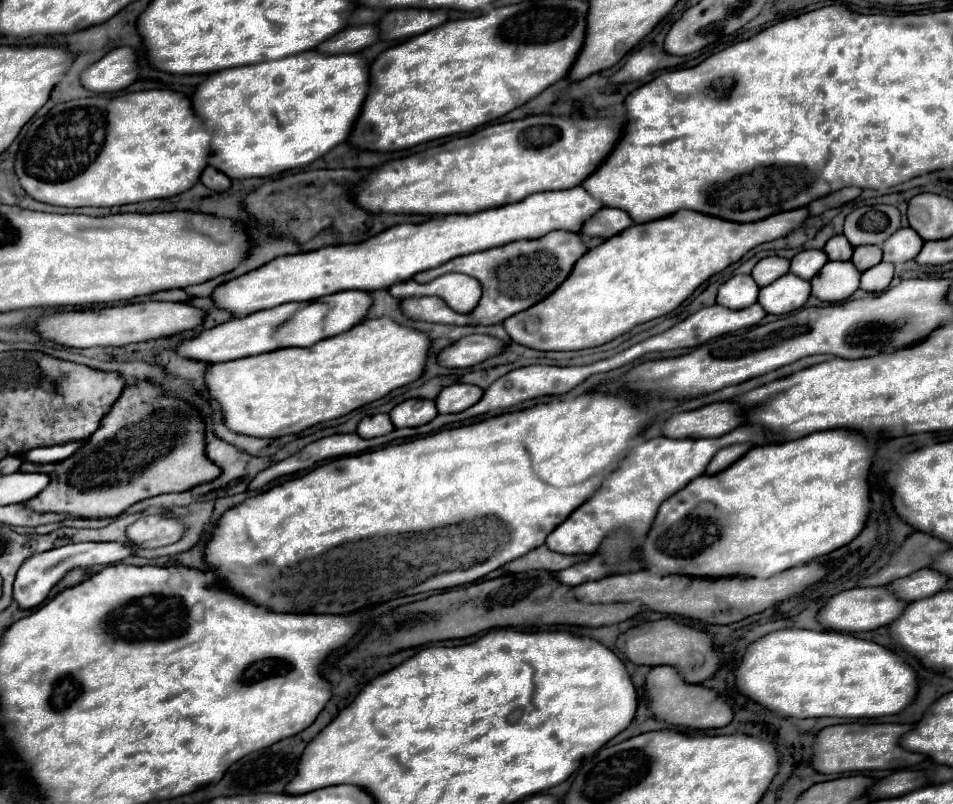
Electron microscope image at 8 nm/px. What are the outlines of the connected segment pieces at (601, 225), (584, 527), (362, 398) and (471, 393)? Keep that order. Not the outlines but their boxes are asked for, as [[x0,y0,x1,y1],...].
[[579,208,633,238],[547,426,777,554],[205,318,431,438],[437,384,483,414]]

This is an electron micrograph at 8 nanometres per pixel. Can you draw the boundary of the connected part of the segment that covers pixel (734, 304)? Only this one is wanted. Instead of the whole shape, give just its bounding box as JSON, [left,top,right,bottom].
[717,274,759,308]

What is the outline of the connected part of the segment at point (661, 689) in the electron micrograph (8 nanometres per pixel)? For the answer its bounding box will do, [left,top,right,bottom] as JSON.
[647,666,733,728]

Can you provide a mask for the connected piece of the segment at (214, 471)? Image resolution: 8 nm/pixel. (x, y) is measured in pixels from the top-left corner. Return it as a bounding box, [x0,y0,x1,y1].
[21,382,219,520]

